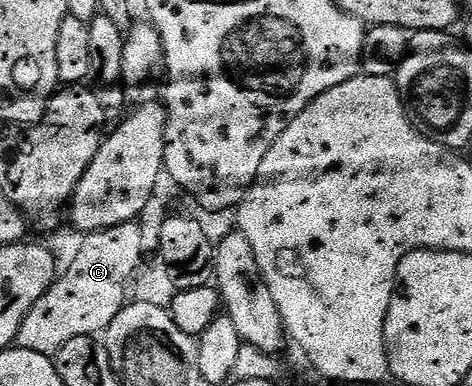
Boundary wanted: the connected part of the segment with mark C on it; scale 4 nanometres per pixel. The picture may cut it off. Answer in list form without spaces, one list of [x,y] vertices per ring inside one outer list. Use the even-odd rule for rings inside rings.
[[[134,221],[88,232],[78,245],[77,256],[70,261],[69,268],[58,274],[57,280],[25,318],[16,346],[31,349],[31,353],[56,357],[67,341],[88,335],[97,337],[108,331],[111,321],[125,308],[131,284],[145,259],[145,235],[141,225]]]

